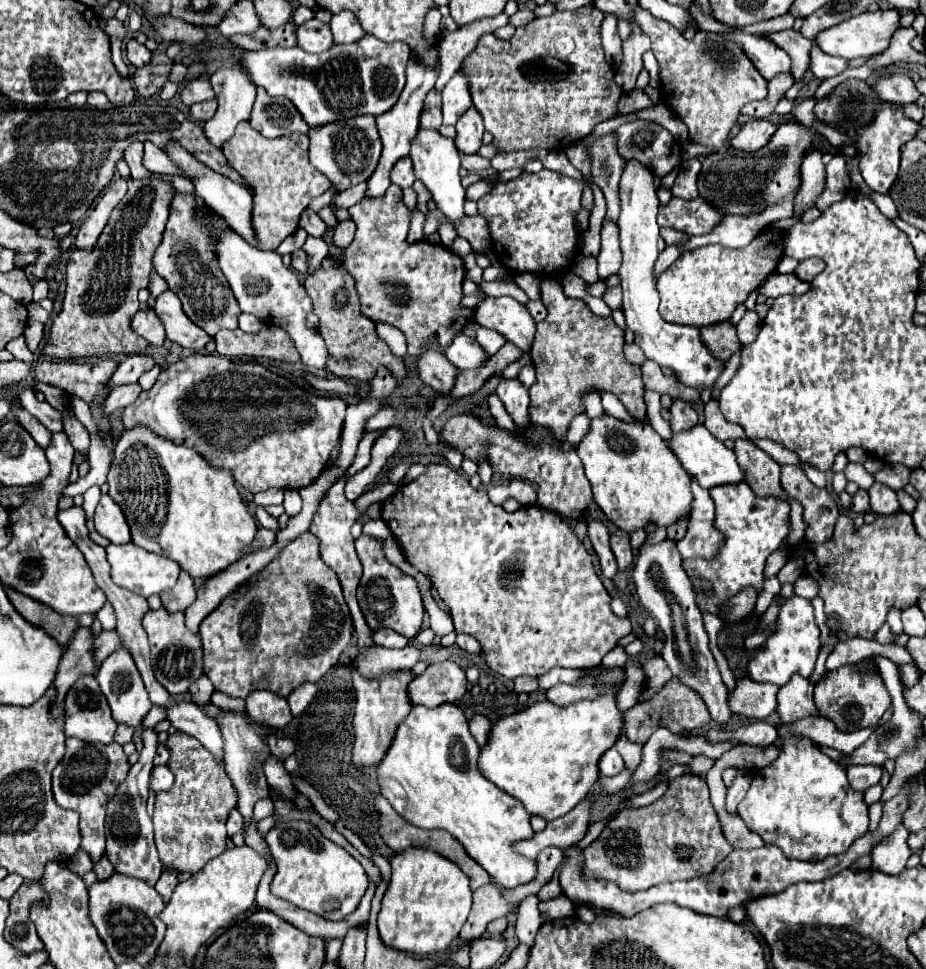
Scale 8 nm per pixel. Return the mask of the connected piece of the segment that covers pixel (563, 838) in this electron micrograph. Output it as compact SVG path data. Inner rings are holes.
M585 797L573 811L569 811L567 815L547 823L545 831L535 833L531 839L527 841L519 841L515 845L515 849L519 853L523 853L529 859L537 859L537 855L545 849L545 847L559 847L559 849L567 849L575 843L579 843L589 827L589 819L591 819L591 797Z

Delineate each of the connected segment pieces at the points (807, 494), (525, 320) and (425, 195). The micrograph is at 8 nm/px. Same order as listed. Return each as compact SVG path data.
M795 465L781 467L781 485L803 505L803 521L807 525L805 539L811 543L829 541L839 517L837 501L825 489L815 487Z
M485 297L475 309L475 321L499 331L519 349L529 351L535 337L535 321L527 307L513 297Z
M416 180L413 184L413 189L417 192L417 207L418 209L427 216L429 211L427 202L431 199L431 194L426 189L424 184L420 180Z

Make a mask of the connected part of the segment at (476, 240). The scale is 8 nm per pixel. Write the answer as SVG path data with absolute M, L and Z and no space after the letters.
M481 215L475 217L465 217L461 223L453 223L455 231L459 237L465 237L473 249L489 249L491 247L491 237L489 237L489 227L487 221Z

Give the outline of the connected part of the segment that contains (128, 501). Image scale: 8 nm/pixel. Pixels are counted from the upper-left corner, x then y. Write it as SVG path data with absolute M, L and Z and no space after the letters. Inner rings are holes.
M145 427L123 431L113 457L109 471L109 495L123 509L131 529L131 543L173 559L193 579L209 579L253 553L251 543L257 535L257 521L243 505L229 471L209 467L197 451L161 439Z

